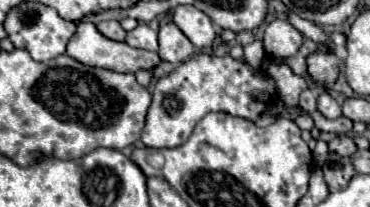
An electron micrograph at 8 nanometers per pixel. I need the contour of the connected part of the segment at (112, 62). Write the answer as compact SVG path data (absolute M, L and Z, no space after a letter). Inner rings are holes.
M79 24L71 36L65 54L97 68L109 68L117 72L137 72L141 68L155 68L161 58L155 52L131 48L125 42L115 42L97 32L95 24Z

